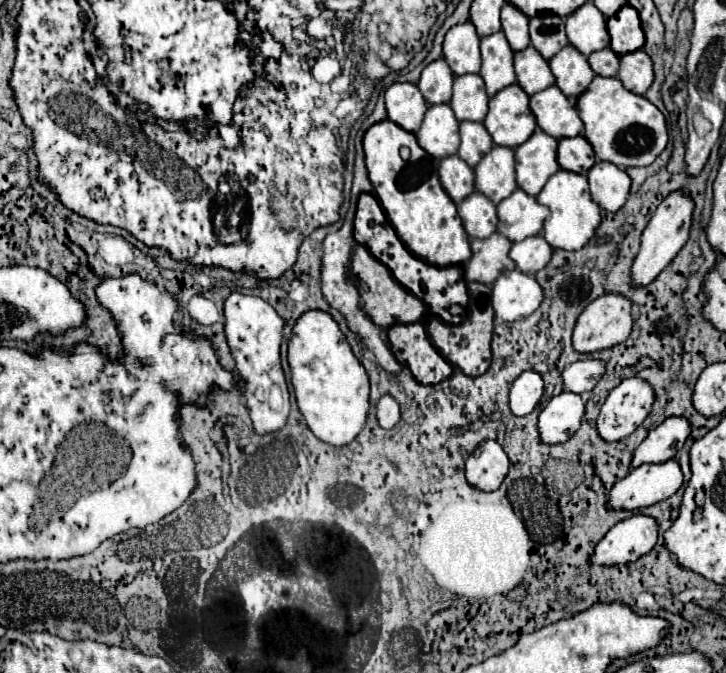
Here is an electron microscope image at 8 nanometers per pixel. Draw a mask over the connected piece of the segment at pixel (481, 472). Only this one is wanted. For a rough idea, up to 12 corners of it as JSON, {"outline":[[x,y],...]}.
{"outline":[[484,440],[466,462],[472,486],[500,488],[510,460],[496,440]]}

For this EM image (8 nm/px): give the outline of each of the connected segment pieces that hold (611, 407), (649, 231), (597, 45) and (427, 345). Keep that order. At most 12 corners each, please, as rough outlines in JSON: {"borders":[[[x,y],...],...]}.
{"borders":[[[622,380],[602,404],[598,434],[630,436],[650,414],[654,388]],[[670,192],[642,234],[634,284],[650,284],[690,236],[694,200]],[[586,2],[568,16],[570,44],[584,56],[610,46],[604,14]],[[422,322],[388,330],[392,352],[420,384],[446,380],[454,366]]]}

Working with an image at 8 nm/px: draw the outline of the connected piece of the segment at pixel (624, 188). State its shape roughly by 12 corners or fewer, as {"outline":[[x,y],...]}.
{"outline":[[596,162],[586,176],[600,208],[624,206],[632,184],[626,170]]}

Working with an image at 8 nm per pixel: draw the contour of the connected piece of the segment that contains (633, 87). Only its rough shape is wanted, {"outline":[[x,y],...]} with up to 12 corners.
{"outline":[[644,50],[620,58],[622,84],[646,94],[654,82],[652,58]]}

